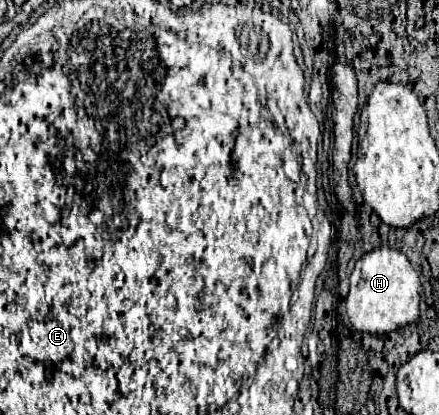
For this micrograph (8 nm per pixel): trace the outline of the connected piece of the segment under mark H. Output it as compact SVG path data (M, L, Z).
M380 247L362 255L350 275L350 293L346 297L352 327L362 333L382 335L414 323L420 315L420 289L418 273L402 251Z

